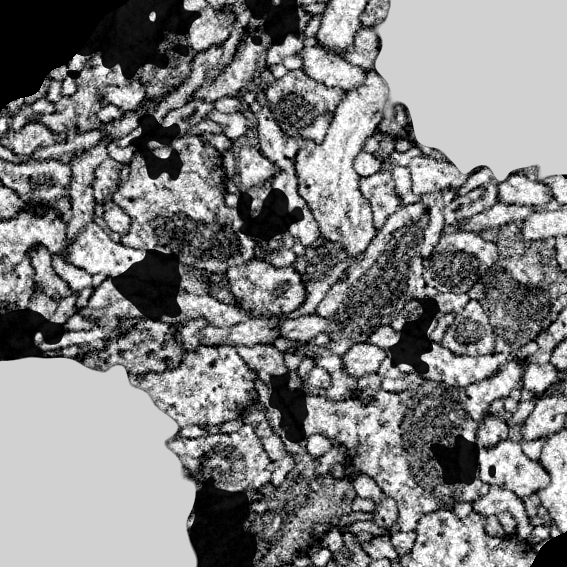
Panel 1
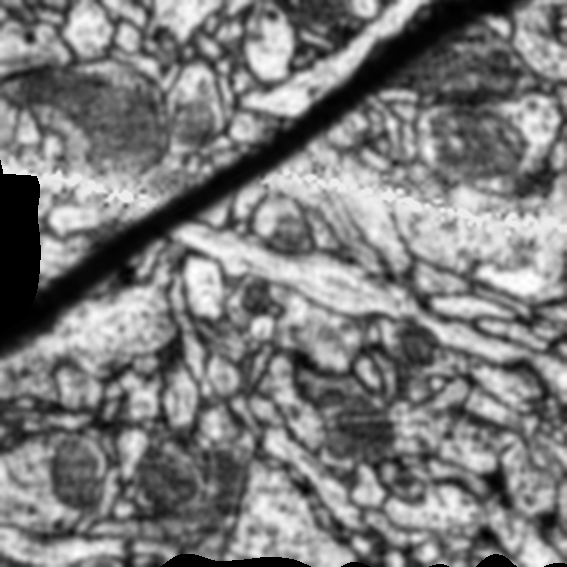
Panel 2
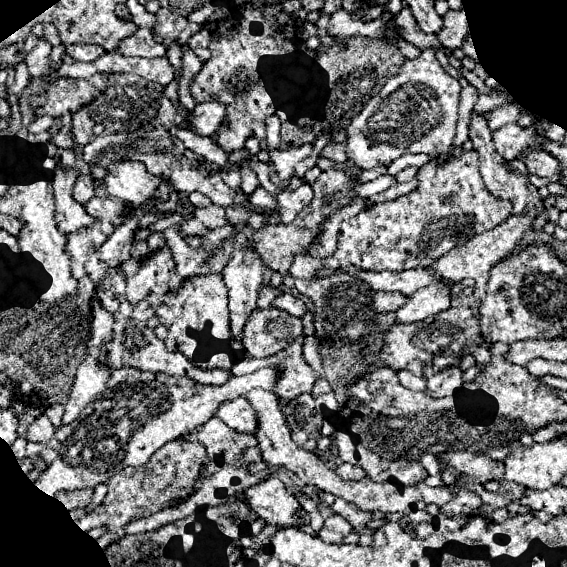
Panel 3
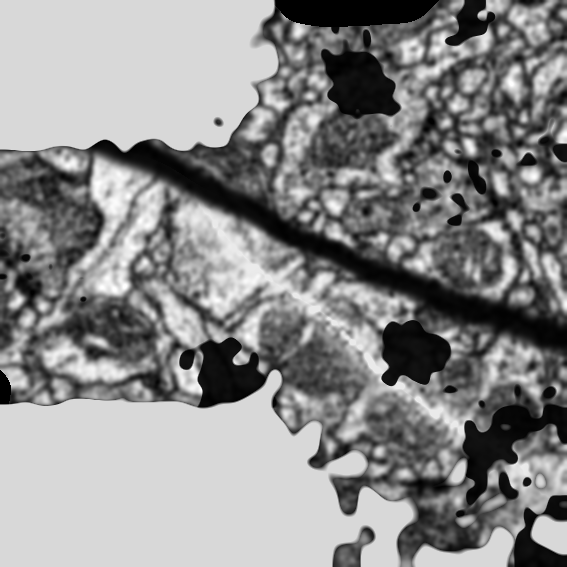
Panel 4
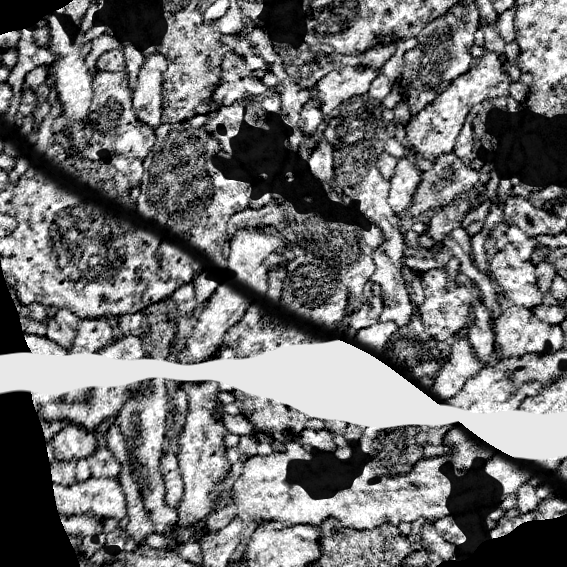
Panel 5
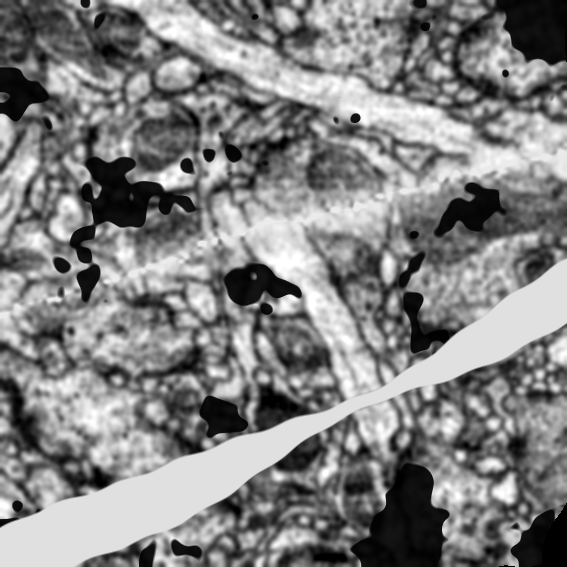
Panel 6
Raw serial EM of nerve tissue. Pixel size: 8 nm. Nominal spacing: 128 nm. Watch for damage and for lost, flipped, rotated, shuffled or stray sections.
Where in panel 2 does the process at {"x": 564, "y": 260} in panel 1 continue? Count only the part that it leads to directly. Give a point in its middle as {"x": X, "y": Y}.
{"x": 53, "y": 147}

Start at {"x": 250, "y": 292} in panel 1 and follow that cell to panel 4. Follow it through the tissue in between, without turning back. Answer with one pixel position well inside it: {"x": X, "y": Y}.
{"x": 268, "y": 329}

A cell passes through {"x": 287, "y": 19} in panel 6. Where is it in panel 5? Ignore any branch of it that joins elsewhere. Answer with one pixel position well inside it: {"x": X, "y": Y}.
{"x": 93, "y": 336}

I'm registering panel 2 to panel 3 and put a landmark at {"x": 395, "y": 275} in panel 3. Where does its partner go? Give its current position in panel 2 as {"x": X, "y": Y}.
{"x": 413, "y": 265}

